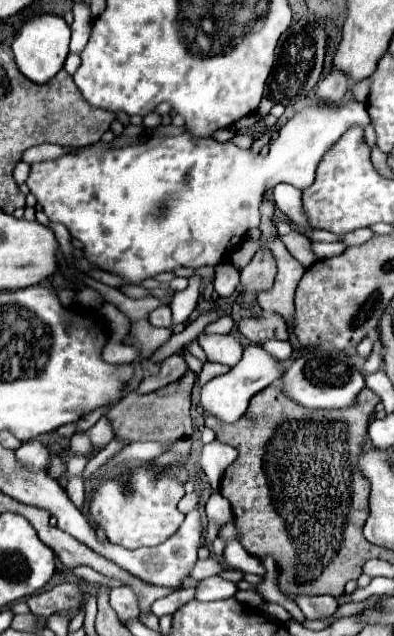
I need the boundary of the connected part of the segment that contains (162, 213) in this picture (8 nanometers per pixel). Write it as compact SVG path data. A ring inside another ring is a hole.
M347 102L347 104L321 104L321 106L309 106L301 112L295 114L293 120L289 120L279 136L269 144L269 152L263 156L261 152L253 152L253 150L245 150L245 148L239 148L235 146L235 142L215 142L213 138L193 138L193 134L177 134L177 136L149 136L147 142L143 144L131 144L131 146L121 146L121 148L111 148L109 144L105 142L97 142L97 144L91 144L91 146L85 146L85 148L77 148L73 152L67 152L55 160L45 160L45 162L35 162L31 164L31 170L29 170L29 178L27 178L27 186L29 186L29 192L37 198L37 204L43 208L45 216L51 220L51 222L59 222L59 224L65 224L67 230L71 232L73 238L77 238L81 244L83 244L83 256L95 264L99 270L105 270L109 274L115 274L119 278L123 278L127 284L125 286L137 286L141 284L143 280L147 278L153 278L161 272L173 272L177 268L201 268L201 266L215 266L219 264L231 250L235 250L241 242L243 242L243 236L251 230L251 228L257 228L259 226L259 220L261 220L261 212L259 212L259 206L263 202L263 196L267 192L271 192L277 184L285 182L285 184L291 184L299 190L305 190L309 184L313 184L315 180L315 168L317 164L321 162L325 150L335 144L339 140L339 136L349 130L351 126L361 126L361 128L367 128L369 126L369 114L367 114L367 108L365 104L361 102Z

